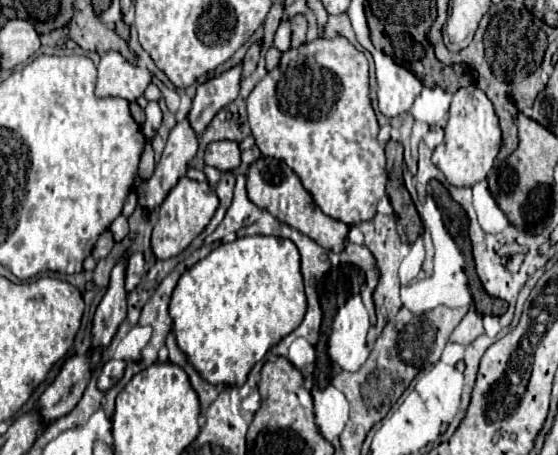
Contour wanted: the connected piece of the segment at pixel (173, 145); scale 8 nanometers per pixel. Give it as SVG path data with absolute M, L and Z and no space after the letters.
M187 116L177 122L171 132L163 156L149 180L135 180L139 204L155 210L181 176L187 174L187 164L197 152L197 134L193 132Z

